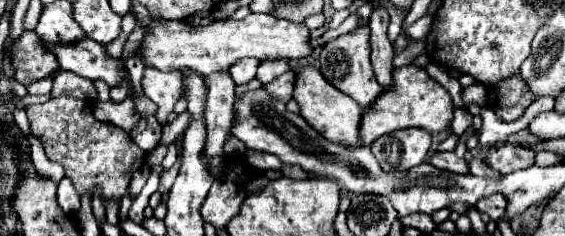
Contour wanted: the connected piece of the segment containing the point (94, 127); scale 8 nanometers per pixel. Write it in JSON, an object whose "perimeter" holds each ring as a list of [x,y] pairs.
{"perimeter":[[[56,98],[48,100],[44,104],[34,104],[26,108],[28,120],[30,120],[30,134],[40,138],[44,144],[44,152],[48,160],[58,162],[64,166],[66,176],[72,180],[78,194],[92,194],[94,190],[102,192],[102,202],[108,204],[108,200],[120,200],[130,184],[130,178],[136,170],[140,170],[146,162],[146,152],[136,146],[136,142],[130,138],[130,134],[110,122],[98,122],[92,114],[92,102],[78,100],[78,98]]]}

